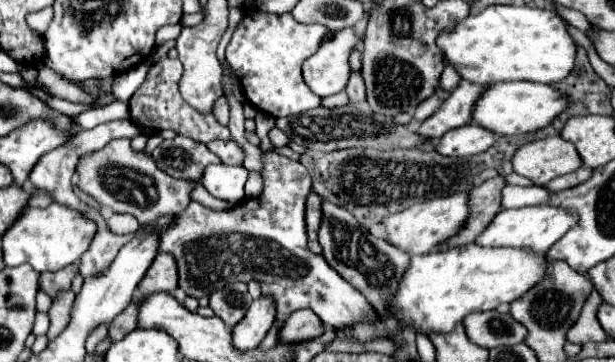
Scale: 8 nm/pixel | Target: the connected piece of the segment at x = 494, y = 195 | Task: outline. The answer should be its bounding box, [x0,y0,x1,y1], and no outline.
[441,176,505,250]

